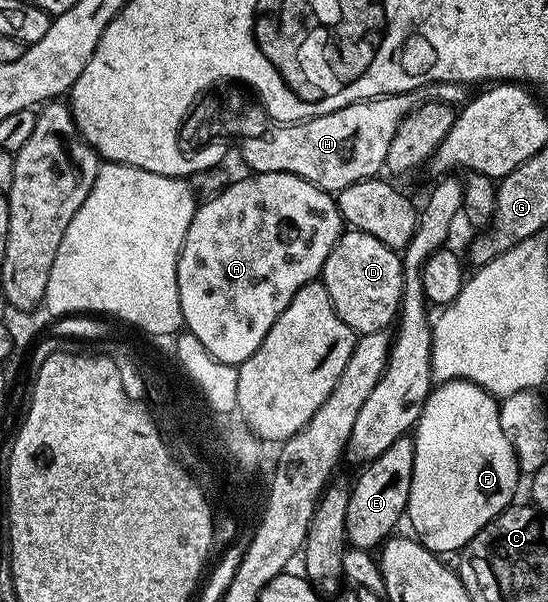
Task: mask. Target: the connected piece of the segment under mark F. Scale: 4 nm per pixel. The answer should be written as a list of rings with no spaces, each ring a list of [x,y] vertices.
[[[449,380],[447,384],[437,385],[424,402],[419,420],[412,429],[414,461],[412,462],[412,482],[411,490],[408,494],[408,502],[406,503],[405,519],[407,521],[410,520],[411,526],[414,527],[413,535],[421,540],[423,546],[430,552],[435,554],[446,554],[442,552],[457,554],[461,552],[464,545],[467,544],[469,540],[476,538],[476,534],[480,534],[480,530],[484,526],[488,526],[488,522],[492,522],[496,519],[503,510],[510,507],[512,501],[515,499],[514,491],[518,488],[520,471],[512,442],[508,440],[507,434],[504,434],[504,429],[501,425],[501,410],[499,405],[499,401],[493,396],[493,394],[491,394],[491,392],[486,392],[480,386],[476,386],[467,380]]]

